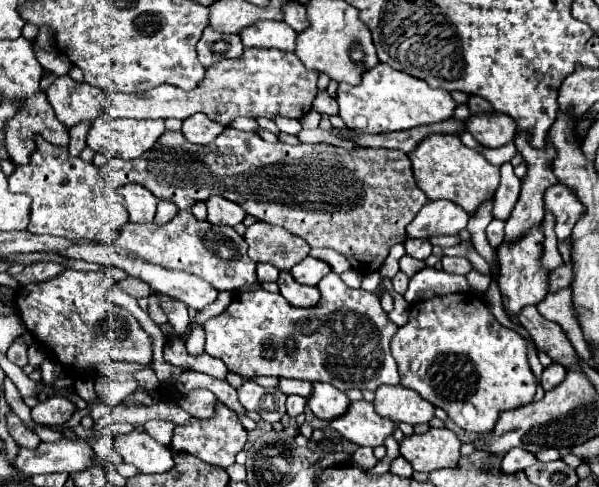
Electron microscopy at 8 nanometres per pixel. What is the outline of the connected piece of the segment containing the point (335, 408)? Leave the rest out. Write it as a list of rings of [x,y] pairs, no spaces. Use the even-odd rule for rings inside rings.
[[[314,382],[314,396],[308,400],[308,406],[320,420],[330,422],[348,410],[350,400],[344,392],[338,392],[338,388]]]

